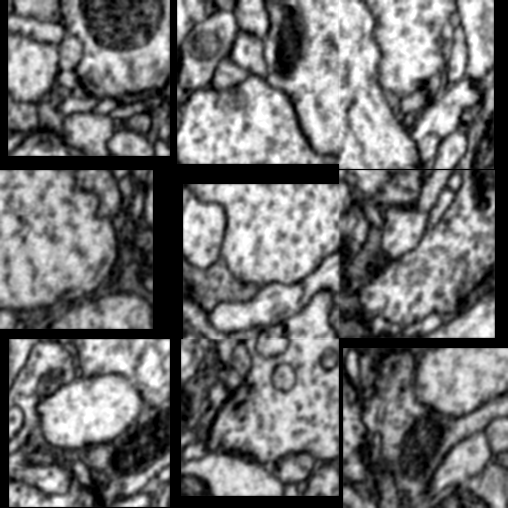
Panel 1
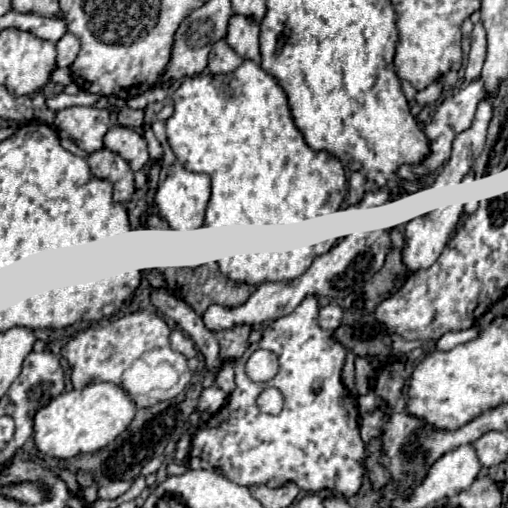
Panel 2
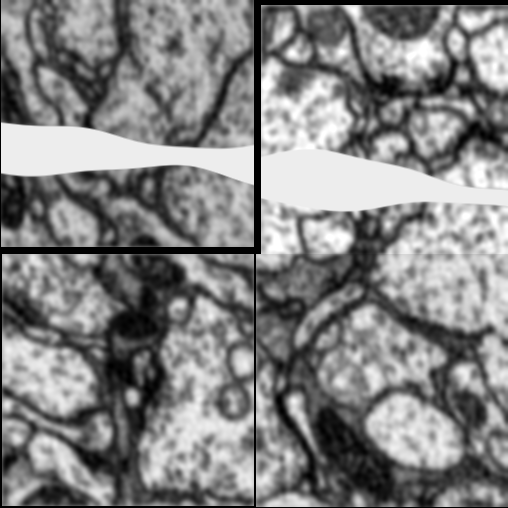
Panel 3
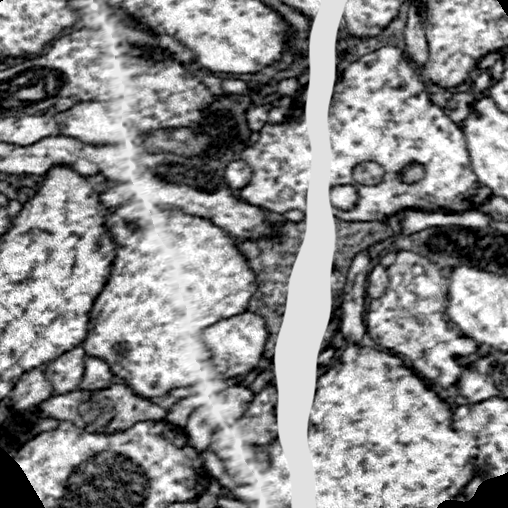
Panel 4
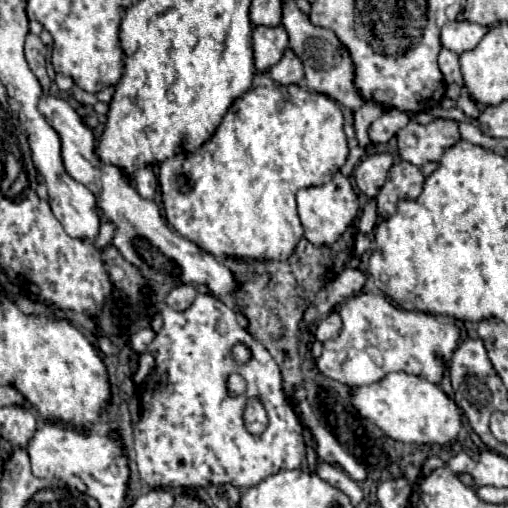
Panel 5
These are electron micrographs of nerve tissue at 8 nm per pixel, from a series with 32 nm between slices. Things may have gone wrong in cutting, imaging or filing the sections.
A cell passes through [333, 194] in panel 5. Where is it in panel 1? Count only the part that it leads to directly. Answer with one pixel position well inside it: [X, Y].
[198, 230]

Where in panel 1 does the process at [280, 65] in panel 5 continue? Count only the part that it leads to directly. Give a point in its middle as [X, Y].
[226, 75]

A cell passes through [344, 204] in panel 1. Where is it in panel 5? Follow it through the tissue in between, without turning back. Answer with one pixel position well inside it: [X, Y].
[146, 181]

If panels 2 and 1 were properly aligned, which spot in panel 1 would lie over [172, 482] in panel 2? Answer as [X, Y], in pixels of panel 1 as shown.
[190, 468]

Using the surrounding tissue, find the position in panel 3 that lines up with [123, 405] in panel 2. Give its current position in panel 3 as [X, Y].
[381, 417]

